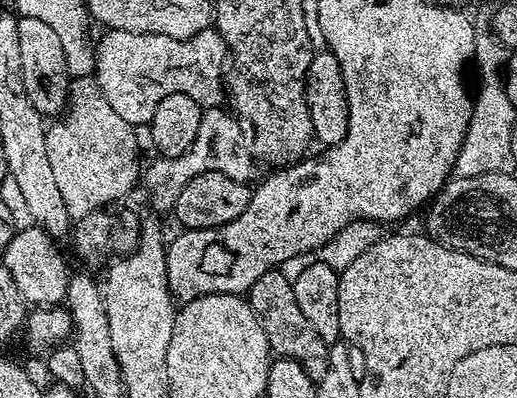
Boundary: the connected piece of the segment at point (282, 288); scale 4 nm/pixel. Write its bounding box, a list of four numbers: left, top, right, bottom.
[248,269,330,380]

